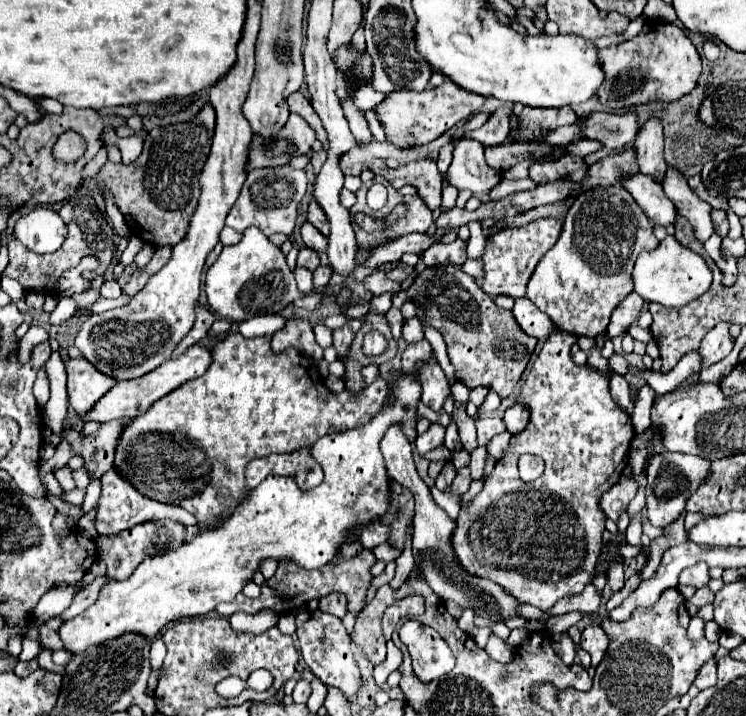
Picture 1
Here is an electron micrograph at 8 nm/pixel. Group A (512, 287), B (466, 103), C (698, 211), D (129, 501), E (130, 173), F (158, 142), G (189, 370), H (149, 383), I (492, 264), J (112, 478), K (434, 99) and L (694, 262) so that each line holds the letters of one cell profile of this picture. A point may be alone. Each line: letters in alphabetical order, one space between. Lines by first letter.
A I
B K
C
D J
E F
G H
L

